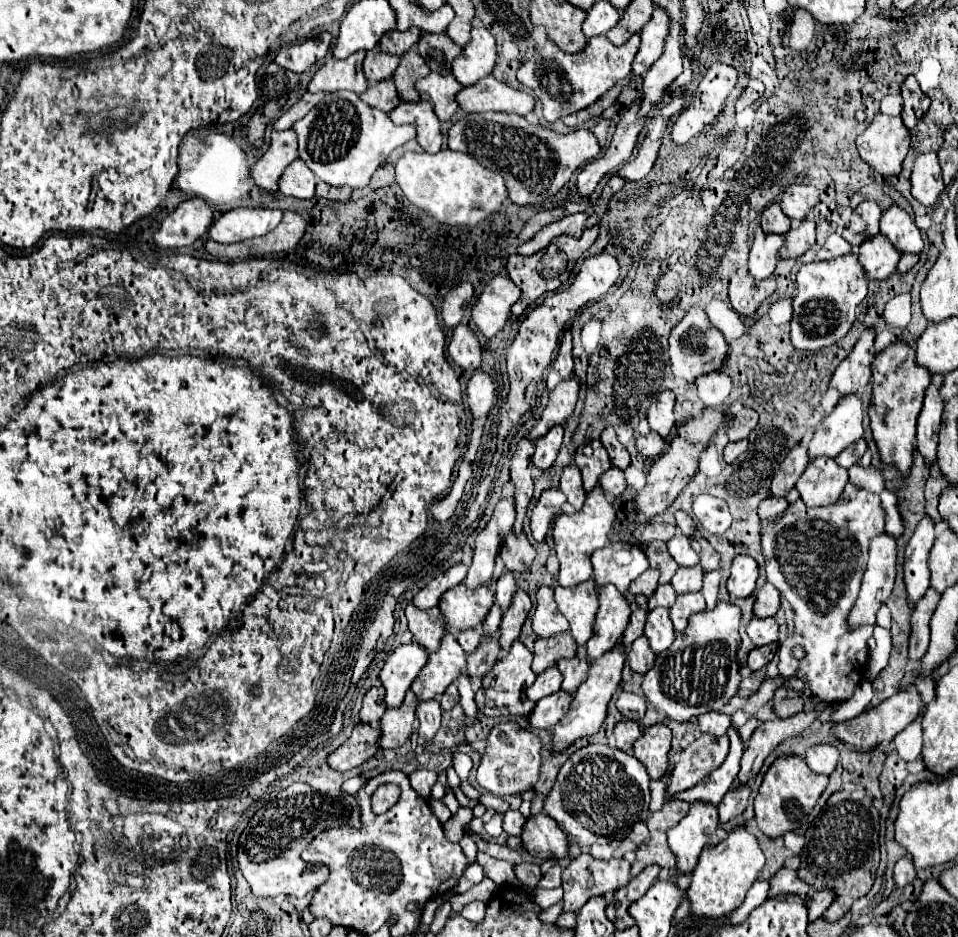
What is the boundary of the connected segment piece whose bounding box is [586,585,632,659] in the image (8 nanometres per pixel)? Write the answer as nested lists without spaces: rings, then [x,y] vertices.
[[[614,585],[600,587],[600,609],[594,621],[594,635],[586,643],[588,659],[600,657],[620,641],[630,621],[630,613],[628,599]]]

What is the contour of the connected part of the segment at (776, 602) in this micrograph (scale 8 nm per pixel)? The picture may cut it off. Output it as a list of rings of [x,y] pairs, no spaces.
[[[766,583],[758,595],[756,595],[756,601],[754,601],[754,617],[774,617],[780,609],[780,591],[774,589],[774,585]]]

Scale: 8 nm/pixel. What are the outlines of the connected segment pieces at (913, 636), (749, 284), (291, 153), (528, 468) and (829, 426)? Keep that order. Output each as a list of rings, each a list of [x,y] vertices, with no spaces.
[[[930,587],[928,593],[924,595],[924,601],[920,601],[920,605],[916,605],[916,609],[912,611],[912,619],[910,619],[912,633],[910,633],[910,655],[908,655],[912,661],[920,661],[928,651],[930,619],[938,601],[940,595]]]
[[[734,275],[728,287],[730,303],[740,315],[752,317],[758,311],[758,307],[762,305],[762,301],[766,301],[774,293],[774,289],[776,289],[774,277],[766,281],[752,281],[750,275],[746,277]]]
[[[292,129],[272,131],[268,151],[252,167],[252,179],[266,191],[278,191],[278,179],[284,169],[298,159],[298,137]]]
[[[522,439],[516,447],[516,453],[512,457],[512,483],[514,483],[514,503],[516,503],[516,523],[514,523],[514,533],[522,531],[522,523],[524,523],[524,515],[528,509],[528,503],[532,499],[532,455],[534,455],[534,445],[526,439]]]
[[[858,395],[842,397],[836,409],[824,417],[820,427],[816,429],[810,445],[808,457],[830,457],[836,459],[840,451],[848,445],[856,443],[862,437],[862,403]]]

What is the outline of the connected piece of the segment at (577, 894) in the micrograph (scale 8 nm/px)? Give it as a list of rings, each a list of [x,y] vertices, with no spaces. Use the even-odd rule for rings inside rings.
[[[580,853],[570,859],[570,863],[562,871],[562,887],[564,887],[564,911],[578,911],[590,897],[608,895],[630,883],[630,863],[626,859],[594,859],[590,853]]]

